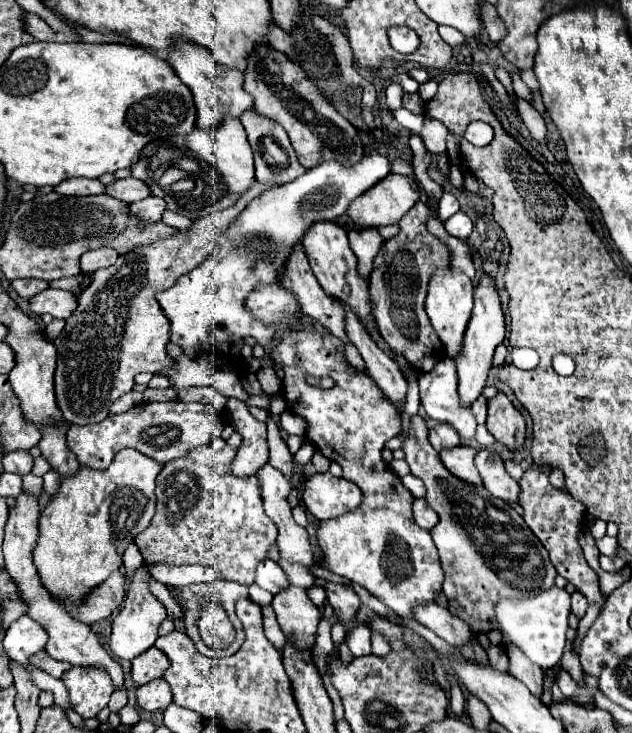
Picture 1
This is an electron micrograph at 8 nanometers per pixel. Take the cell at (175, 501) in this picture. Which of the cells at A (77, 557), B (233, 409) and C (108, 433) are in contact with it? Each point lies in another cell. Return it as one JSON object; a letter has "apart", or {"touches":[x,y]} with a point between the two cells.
{"A":{"touches":[154,506]},"B":{"touches":[231,473]},"C":{"touches":[191,449]}}

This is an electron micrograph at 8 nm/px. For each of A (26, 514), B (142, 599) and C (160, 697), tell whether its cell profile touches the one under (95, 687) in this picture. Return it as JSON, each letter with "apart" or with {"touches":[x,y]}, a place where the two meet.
{"A":{"touches":[97,667]},"B":"apart","C":"apart"}

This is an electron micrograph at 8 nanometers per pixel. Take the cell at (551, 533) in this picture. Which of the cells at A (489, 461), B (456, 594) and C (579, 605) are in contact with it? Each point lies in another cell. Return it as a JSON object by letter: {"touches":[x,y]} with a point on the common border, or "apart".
{"A":{"touches":[518,491]},"B":{"touches":[540,542]},"C":{"touches":[584,595]}}

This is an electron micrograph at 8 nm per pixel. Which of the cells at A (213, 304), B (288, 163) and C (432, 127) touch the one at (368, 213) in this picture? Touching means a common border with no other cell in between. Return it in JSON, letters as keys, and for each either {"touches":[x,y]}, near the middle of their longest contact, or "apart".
{"A":{"touches":[366,190]},"B":"apart","C":"apart"}

